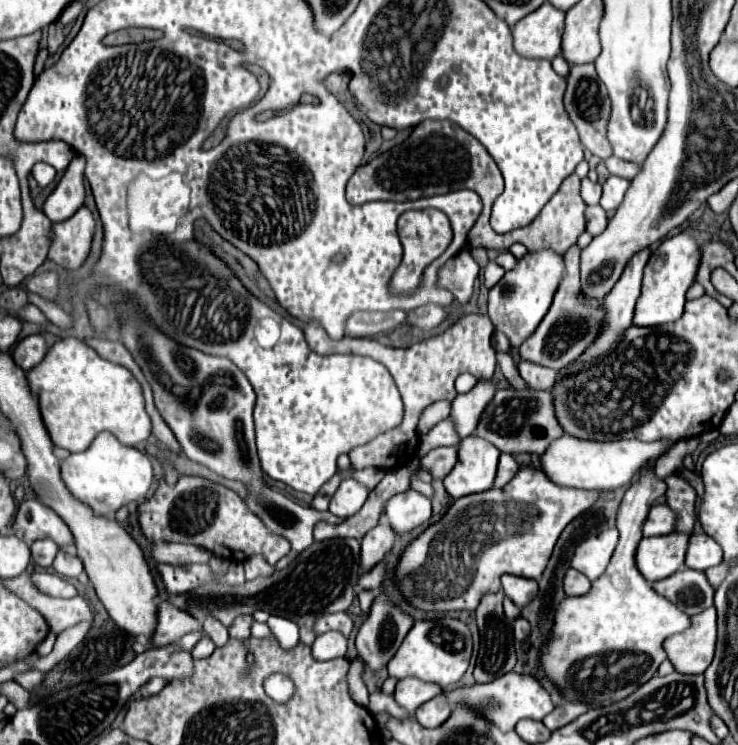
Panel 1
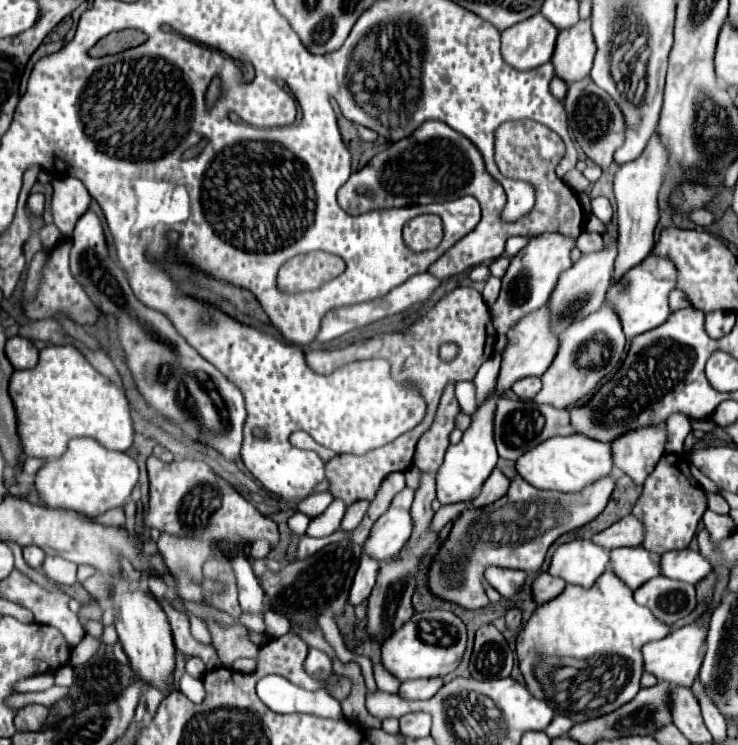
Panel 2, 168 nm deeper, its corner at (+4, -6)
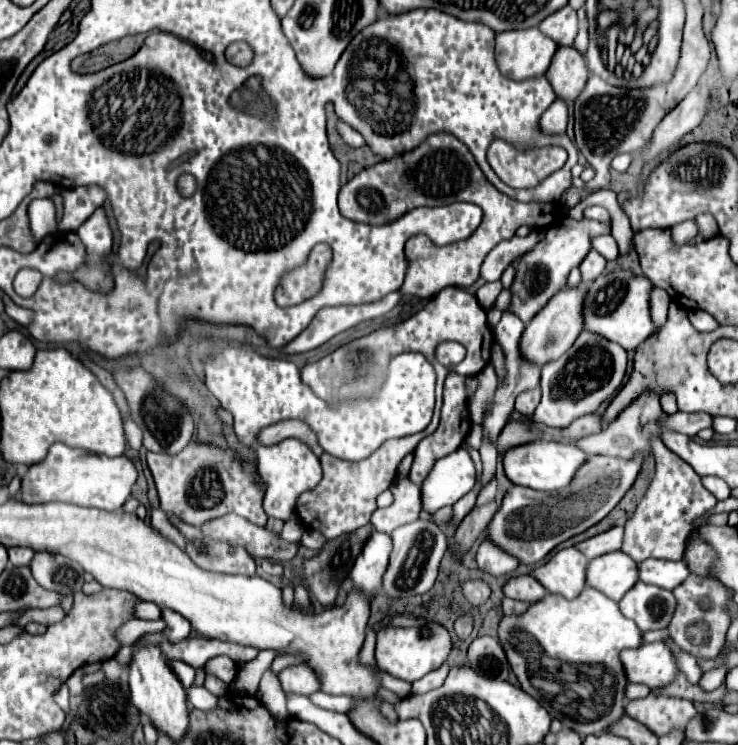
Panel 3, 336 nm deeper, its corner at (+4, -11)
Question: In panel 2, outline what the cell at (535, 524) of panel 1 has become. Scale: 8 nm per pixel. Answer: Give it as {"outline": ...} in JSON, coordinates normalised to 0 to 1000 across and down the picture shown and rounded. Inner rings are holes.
{"outline":[[[699,639],[691,647],[691,658],[686,666],[653,682],[637,679],[615,698],[607,722],[599,728],[593,744],[580,762],[580,792],[591,803],[615,808],[631,819],[648,819],[661,813],[664,805],[653,784],[659,760],[729,768],[745,730],[756,719],[805,698],[824,677],[829,658],[832,642],[827,639],[805,647],[783,663],[729,658],[707,639]]]}

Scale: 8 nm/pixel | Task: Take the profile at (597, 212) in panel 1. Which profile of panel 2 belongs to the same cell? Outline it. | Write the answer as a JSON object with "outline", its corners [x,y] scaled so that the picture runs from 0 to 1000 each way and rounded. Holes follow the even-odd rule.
{"outline":[[[791,309],[786,317],[783,317],[783,322],[780,322],[780,330],[789,336],[789,341],[794,341],[794,338],[808,338],[808,336],[813,336],[816,333],[816,317],[810,314],[810,311],[797,311],[797,309]]]}

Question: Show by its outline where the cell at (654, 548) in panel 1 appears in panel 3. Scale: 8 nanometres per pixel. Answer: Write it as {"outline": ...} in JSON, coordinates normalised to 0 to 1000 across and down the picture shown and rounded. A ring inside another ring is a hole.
{"outline":[[[843,740],[808,748],[794,761],[794,785],[840,807],[864,780],[864,756]]]}

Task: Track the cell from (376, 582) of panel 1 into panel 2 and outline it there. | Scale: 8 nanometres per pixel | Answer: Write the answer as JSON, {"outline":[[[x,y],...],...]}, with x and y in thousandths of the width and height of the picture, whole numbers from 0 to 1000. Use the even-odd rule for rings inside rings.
{"outline":[[[610,677],[610,679],[599,679],[591,690],[588,690],[588,695],[585,695],[585,711],[588,714],[596,714],[599,709],[602,709],[602,703],[607,703],[607,701],[612,701],[629,682],[634,682],[634,677]]]}

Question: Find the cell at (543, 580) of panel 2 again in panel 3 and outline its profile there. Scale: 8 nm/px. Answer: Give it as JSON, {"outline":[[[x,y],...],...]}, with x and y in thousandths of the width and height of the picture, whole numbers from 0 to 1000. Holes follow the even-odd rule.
{"outline":[[[702,772],[702,774],[688,777],[683,783],[680,793],[691,804],[715,807],[715,809],[726,809],[726,807],[732,807],[740,799],[740,791],[718,772]]]}

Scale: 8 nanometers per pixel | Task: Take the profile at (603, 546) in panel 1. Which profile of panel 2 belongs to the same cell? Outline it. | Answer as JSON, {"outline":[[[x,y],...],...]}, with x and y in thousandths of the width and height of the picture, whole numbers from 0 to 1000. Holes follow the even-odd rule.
{"outline":[[[775,725],[751,741],[743,768],[764,776],[770,784],[799,789],[821,765],[824,754],[827,738],[818,733],[810,733],[802,725]]]}

